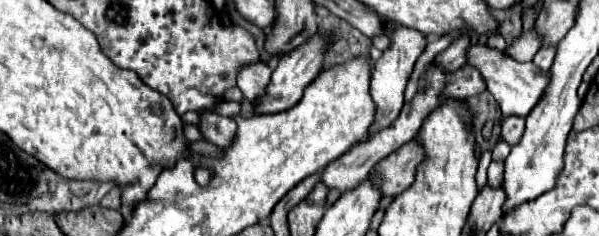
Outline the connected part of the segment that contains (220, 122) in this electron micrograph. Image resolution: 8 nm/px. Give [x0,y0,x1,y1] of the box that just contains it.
[199,114,237,148]

